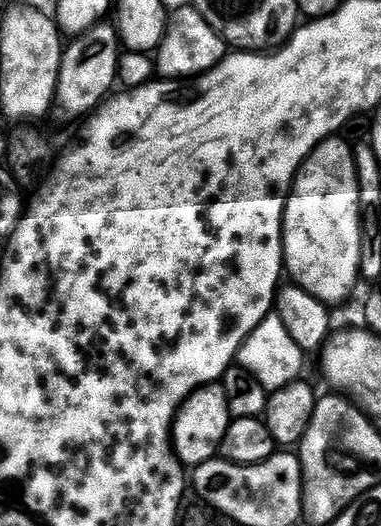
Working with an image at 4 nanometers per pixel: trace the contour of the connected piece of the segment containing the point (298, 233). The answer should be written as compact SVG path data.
M339 136L324 140L311 153L295 175L295 185L287 196L283 213L283 264L290 281L303 289L308 296L334 308L343 302L361 282L359 265L363 255L363 219L359 204L359 177L355 171L355 156L350 141Z

